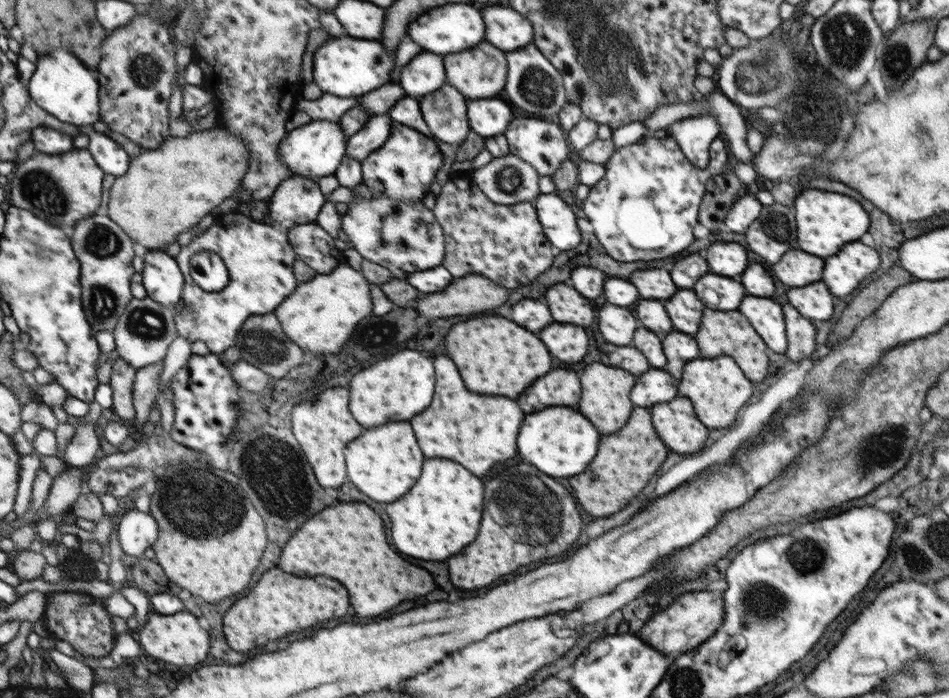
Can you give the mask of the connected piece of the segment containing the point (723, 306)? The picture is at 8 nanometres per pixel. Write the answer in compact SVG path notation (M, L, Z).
M706 274L702 276L696 286L694 286L698 298L702 300L706 290L714 290L718 294L718 302L716 306L712 306L714 310L736 310L744 298L744 286L740 282L736 282L734 278L726 278L726 276L718 276L718 274Z

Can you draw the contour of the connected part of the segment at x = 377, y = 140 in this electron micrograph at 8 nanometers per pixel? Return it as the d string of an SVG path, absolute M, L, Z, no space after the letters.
M388 114L372 115L364 128L347 141L347 156L358 162L364 161L370 153L380 149L388 141L392 123Z

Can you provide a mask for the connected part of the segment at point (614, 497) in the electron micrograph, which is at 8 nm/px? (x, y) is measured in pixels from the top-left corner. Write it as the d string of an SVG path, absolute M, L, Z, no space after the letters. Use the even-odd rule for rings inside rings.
M634 408L630 420L618 434L608 434L600 438L598 454L594 462L584 470L584 474L570 478L570 486L574 490L576 500L584 506L584 510L596 518L610 516L622 510L654 476L654 472L662 466L668 456L668 448L656 436L652 428L652 418L646 408Z

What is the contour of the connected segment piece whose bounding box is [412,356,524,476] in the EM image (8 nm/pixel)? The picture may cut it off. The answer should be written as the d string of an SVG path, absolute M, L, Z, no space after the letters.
M446 356L434 358L436 392L424 414L412 418L412 428L418 444L428 458L448 458L476 476L488 474L492 466L516 456L516 434L524 420L518 404L504 396L480 396L468 392L460 380L454 362Z

